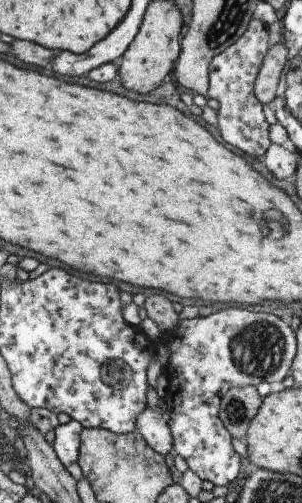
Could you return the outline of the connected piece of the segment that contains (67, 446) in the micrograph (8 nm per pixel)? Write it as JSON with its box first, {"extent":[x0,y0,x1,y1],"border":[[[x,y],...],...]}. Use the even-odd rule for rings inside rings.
{"extent":[53,419,82,481],"border":[[[70,419],[67,423],[58,424],[54,429],[53,451],[60,464],[75,481],[82,477],[82,470],[77,463],[80,446],[79,433],[82,428],[80,423]]]}

